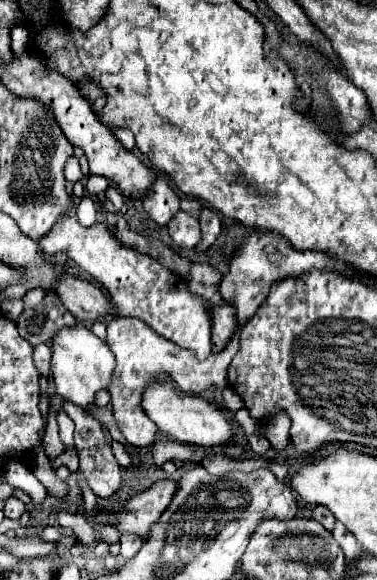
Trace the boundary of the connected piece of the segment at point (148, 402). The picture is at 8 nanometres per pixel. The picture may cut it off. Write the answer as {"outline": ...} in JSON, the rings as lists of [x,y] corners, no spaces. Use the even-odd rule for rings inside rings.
{"outline":[[[167,378],[167,382],[151,384],[143,396],[143,408],[147,416],[159,426],[161,432],[169,434],[171,438],[183,442],[183,444],[197,444],[197,446],[221,446],[237,440],[237,428],[233,420],[227,420],[219,406],[213,402],[207,402],[201,396],[193,396],[187,392],[181,392],[175,382]]]}

